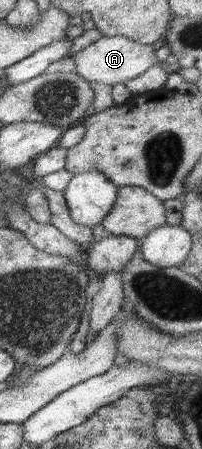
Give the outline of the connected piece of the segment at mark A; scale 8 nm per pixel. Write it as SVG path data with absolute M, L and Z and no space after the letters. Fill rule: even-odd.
M121 35L101 36L96 41L76 52L72 59L76 68L74 74L86 82L102 83L102 85L124 84L143 74L158 61L154 57L151 44L142 45Z

